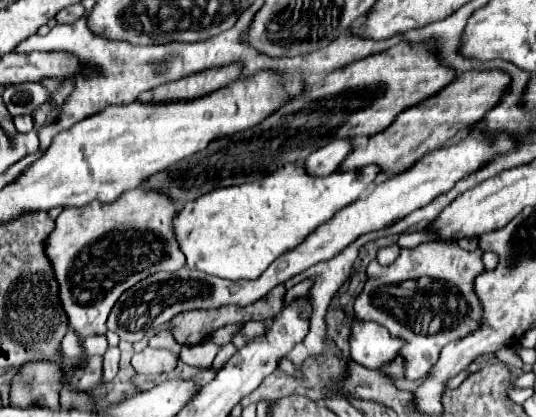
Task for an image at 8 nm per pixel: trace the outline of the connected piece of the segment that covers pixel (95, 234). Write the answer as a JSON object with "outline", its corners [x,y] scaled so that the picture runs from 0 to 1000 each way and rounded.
{"outline":[[[272,448],[235,458],[213,487],[119,496],[119,506],[104,525],[101,554],[86,573],[86,612],[93,616],[104,669],[112,679],[112,717],[131,765],[131,784],[138,784],[149,808],[198,799],[198,765],[205,755],[205,741],[213,736],[220,712],[239,698],[239,688],[250,688],[261,669],[272,669],[276,659],[287,659],[295,650],[321,655],[343,640],[343,607],[336,602],[328,568],[321,564],[321,525],[328,520],[328,506],[328,487],[321,487],[313,468],[299,468],[299,458]]]}

